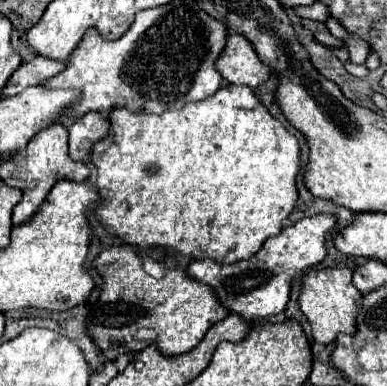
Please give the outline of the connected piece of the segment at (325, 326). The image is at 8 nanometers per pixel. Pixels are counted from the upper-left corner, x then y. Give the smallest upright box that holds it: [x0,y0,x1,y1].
[299,267,361,345]

